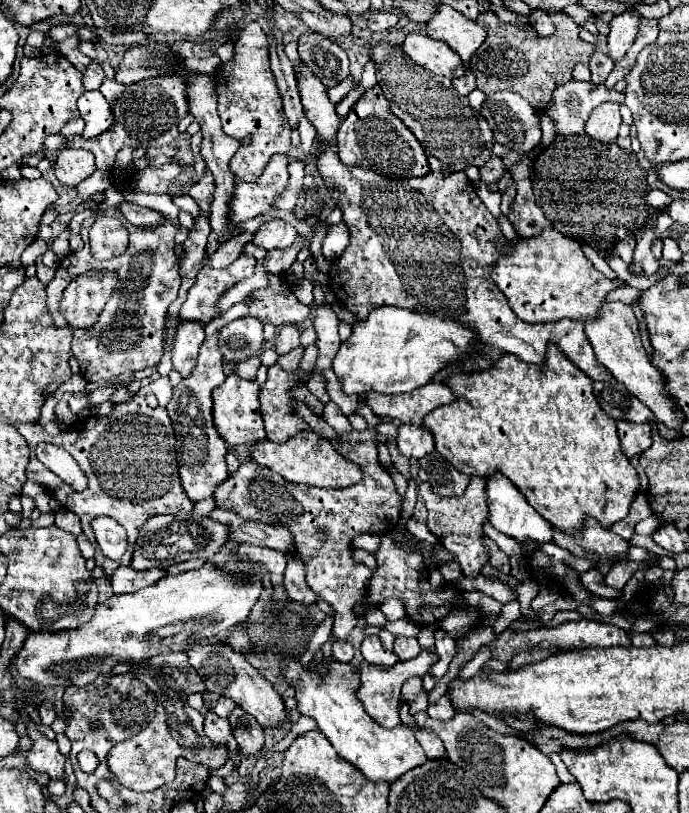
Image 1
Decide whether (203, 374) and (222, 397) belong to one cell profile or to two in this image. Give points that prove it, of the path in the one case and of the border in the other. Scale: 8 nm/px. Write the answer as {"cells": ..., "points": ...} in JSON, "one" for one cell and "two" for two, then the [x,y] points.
{"cells":"two","points":[[226,376],[223,384],[212,391],[212,419],[216,431],[225,440],[229,448]]}

